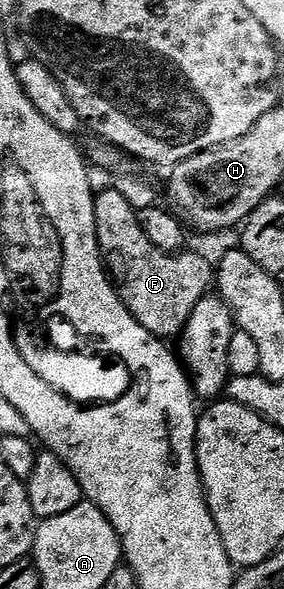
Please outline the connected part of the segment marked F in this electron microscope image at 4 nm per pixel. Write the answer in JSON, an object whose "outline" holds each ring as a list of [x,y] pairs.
{"outline":[[[108,189],[96,194],[93,199],[95,207],[95,227],[97,228],[97,246],[101,248],[101,255],[105,263],[105,268],[121,296],[121,302],[127,307],[127,311],[147,331],[154,333],[156,337],[162,339],[180,338],[181,332],[185,329],[187,319],[191,317],[191,311],[203,300],[204,297],[214,288],[215,269],[205,257],[200,257],[197,253],[182,251],[178,254],[164,253],[143,235],[143,227],[139,227],[137,210],[119,195],[119,191]]]}

